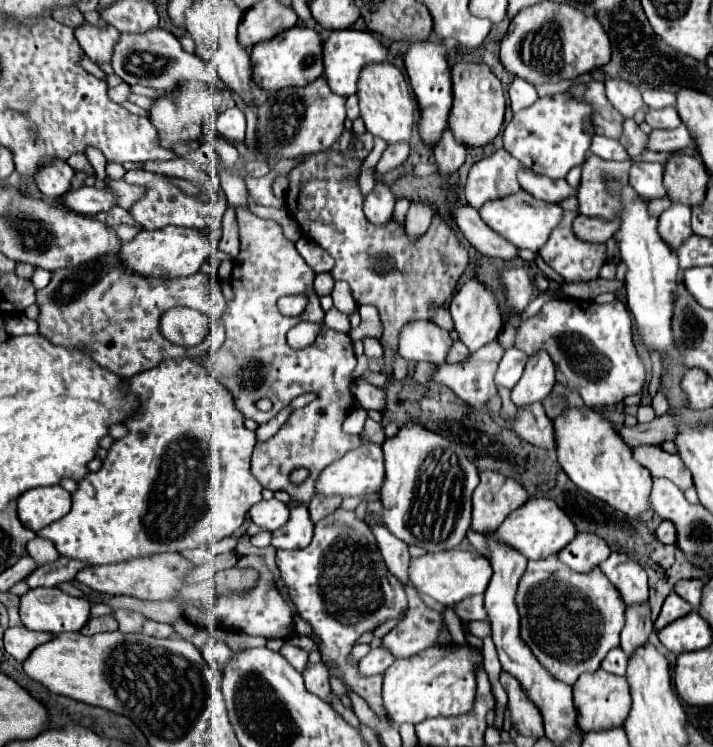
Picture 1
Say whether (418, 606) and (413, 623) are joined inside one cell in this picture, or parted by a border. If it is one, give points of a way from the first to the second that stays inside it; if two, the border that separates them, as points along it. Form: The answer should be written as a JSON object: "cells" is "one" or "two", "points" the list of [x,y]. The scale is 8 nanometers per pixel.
{"cells":"one","points":[[416,615]]}

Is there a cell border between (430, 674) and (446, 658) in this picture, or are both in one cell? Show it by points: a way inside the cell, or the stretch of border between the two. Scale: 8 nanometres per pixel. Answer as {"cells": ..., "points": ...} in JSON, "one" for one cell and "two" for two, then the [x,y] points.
{"cells":"one","points":[[439,667]]}

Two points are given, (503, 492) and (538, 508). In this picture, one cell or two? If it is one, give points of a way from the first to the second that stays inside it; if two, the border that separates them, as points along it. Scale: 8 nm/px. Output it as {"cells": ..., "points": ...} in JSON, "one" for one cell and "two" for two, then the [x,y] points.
{"cells":"two","points":[[492,536],[507,518],[507,515],[521,507],[521,505],[524,505],[530,498]]}

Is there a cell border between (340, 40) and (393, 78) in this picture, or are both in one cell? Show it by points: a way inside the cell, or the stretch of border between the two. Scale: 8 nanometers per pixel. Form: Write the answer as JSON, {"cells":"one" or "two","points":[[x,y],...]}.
{"cells":"two","points":[[357,94],[358,82],[360,79],[360,74],[363,72],[363,69],[366,69],[367,65],[385,64],[389,61]]}

